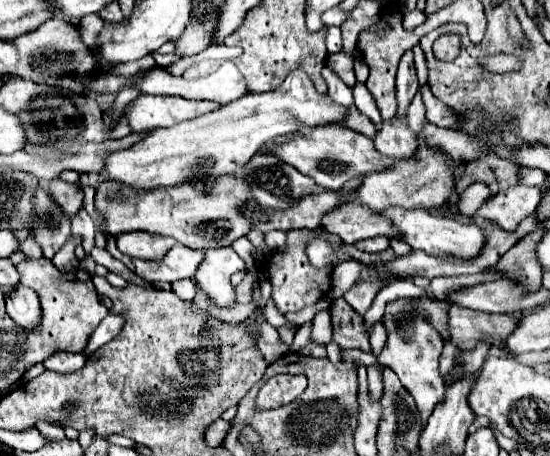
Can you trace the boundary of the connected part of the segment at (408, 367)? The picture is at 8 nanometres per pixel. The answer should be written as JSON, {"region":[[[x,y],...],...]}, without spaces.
{"region":[[[398,299],[388,303],[382,321],[384,325],[388,325],[388,341],[382,353],[378,355],[378,361],[382,365],[388,365],[400,377],[402,385],[418,405],[422,427],[426,427],[428,417],[432,415],[434,407],[444,399],[444,393],[446,393],[444,379],[438,371],[438,359],[444,347],[444,339],[422,315],[414,313],[410,299]]]}

